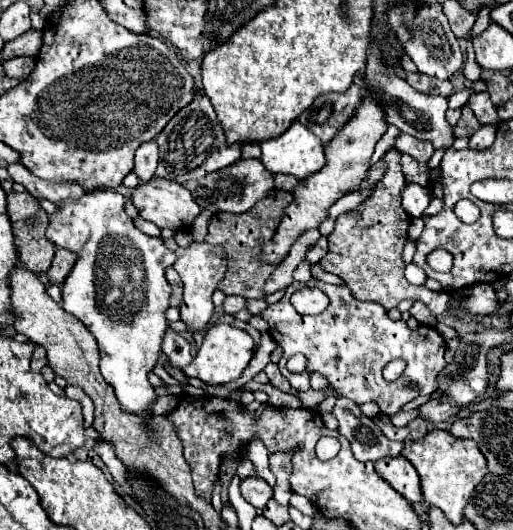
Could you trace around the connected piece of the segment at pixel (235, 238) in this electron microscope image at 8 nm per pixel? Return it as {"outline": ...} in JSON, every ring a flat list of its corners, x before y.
{"outline":[[271,190,269,196,261,202,257,202,251,210,243,212,243,214,231,214,231,212,217,212,211,222,209,222,209,234,205,238,207,244,213,246,223,246,227,258,229,258,229,268,227,274,223,278,223,282,219,284,219,290,223,290,225,294,237,294,243,296,247,300,251,298,261,298,263,286,267,282,267,278,271,276,271,272,279,266,279,262,269,264,265,260,261,260,263,254,263,244,267,244,273,234,277,232,277,226,281,222,281,214,285,212,285,208,293,202,293,194,285,192,285,190]]}

